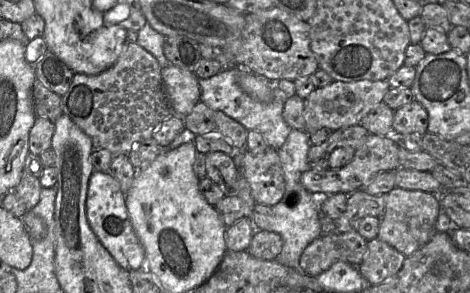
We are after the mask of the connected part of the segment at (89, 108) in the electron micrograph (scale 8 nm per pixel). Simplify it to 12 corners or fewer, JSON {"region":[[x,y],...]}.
{"region":[[126,41],[75,73],[63,113],[94,149],[130,152],[172,110],[156,58]]}

